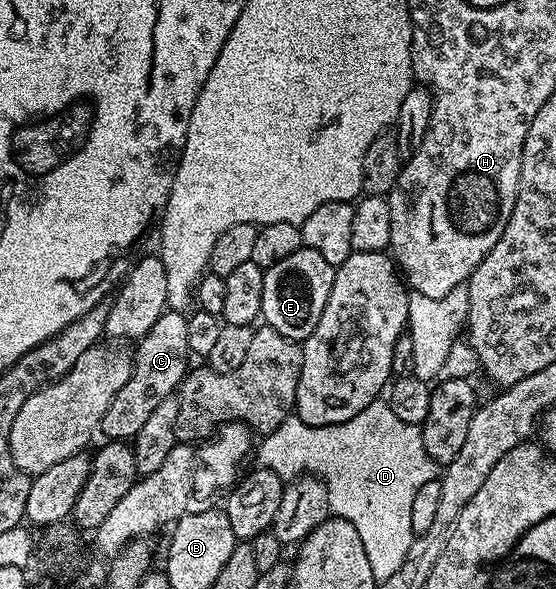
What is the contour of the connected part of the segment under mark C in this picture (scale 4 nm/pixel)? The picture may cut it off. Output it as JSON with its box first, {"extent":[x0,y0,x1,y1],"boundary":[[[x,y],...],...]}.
{"extent":[99,311,190,441],"boundary":[[[165,311],[158,319],[158,323],[154,323],[154,327],[150,327],[150,331],[146,331],[146,335],[140,338],[134,349],[130,379],[126,379],[126,383],[122,383],[122,391],[118,391],[118,395],[114,395],[114,399],[110,399],[110,407],[106,407],[106,415],[102,415],[100,420],[99,432],[105,433],[103,436],[107,440],[128,441],[135,439],[138,431],[142,431],[142,426],[146,424],[147,417],[157,409],[158,403],[162,403],[162,399],[173,396],[179,390],[180,384],[184,382],[184,378],[190,372],[187,323],[188,317],[183,312]]]}

